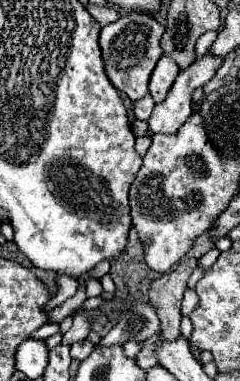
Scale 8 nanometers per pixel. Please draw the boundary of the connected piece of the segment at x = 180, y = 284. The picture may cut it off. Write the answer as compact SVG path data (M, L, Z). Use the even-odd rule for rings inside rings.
M190 257L174 271L164 273L162 277L154 279L148 289L148 299L156 305L162 331L166 333L166 339L174 339L180 333L180 303L182 303L182 293L186 291L186 281L196 269L198 259Z

